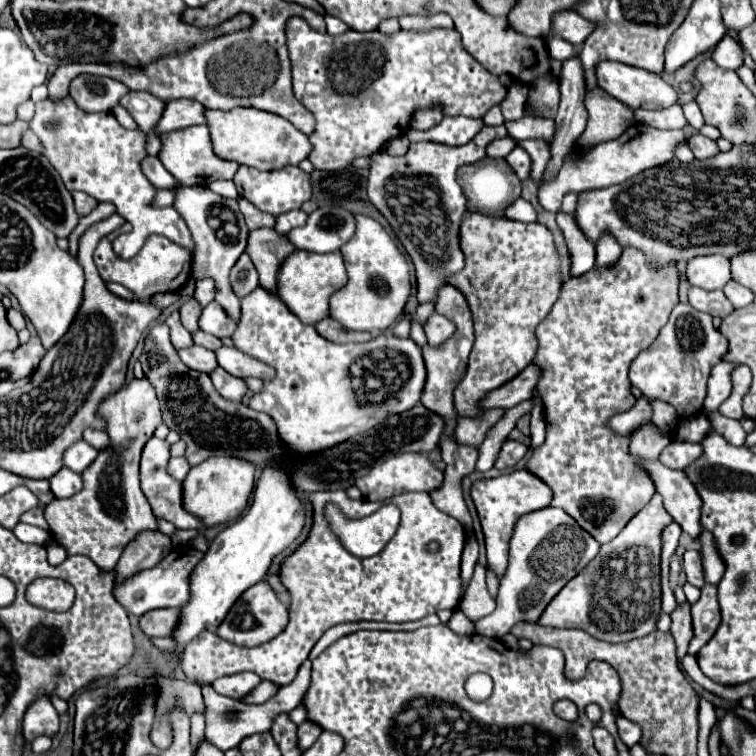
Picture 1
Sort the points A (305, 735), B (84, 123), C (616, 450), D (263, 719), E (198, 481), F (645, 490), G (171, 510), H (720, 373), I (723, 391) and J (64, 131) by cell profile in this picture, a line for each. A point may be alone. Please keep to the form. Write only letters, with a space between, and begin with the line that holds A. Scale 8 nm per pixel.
A
B J
C F
D
E
G
H I

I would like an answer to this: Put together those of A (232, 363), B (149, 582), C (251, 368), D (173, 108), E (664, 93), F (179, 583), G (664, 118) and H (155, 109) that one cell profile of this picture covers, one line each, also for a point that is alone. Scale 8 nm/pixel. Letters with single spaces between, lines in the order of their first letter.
A C
B F
D
E
G
H

